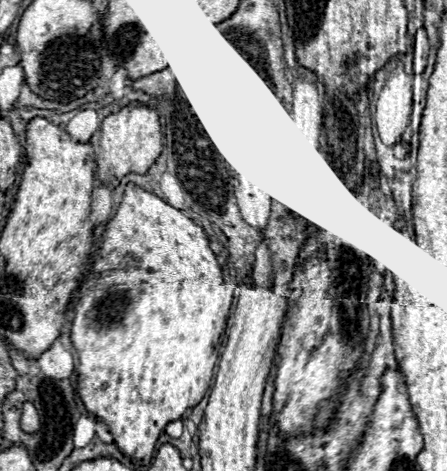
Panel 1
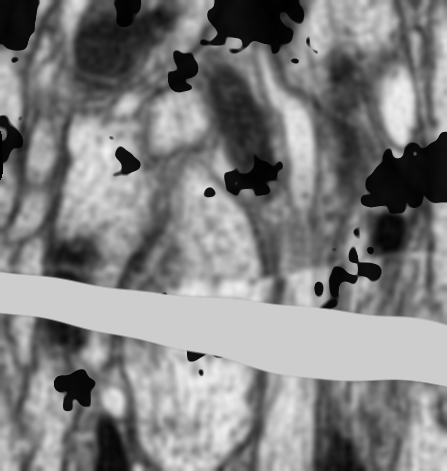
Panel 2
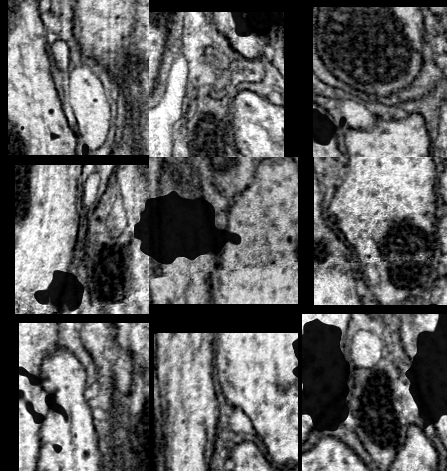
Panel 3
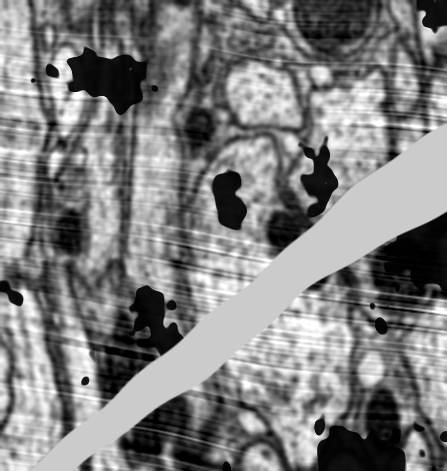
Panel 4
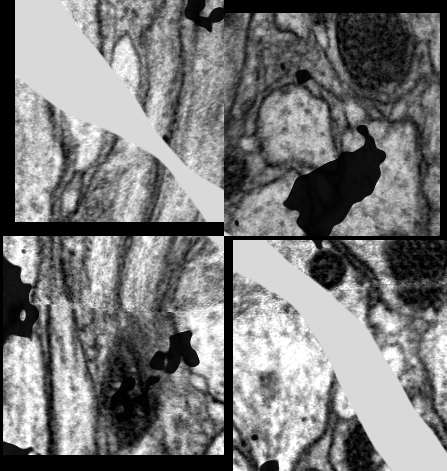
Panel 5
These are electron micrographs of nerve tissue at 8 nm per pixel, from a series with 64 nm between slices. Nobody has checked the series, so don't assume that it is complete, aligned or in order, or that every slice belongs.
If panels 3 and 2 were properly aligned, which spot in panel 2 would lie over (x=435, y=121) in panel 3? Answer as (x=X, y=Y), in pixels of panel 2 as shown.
(x=57, y=118)

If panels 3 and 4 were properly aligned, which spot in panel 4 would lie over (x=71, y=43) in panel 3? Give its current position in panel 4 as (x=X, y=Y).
(x=56, y=26)

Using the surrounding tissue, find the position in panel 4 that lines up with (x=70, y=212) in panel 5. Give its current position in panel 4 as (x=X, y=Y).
(x=55, y=175)

